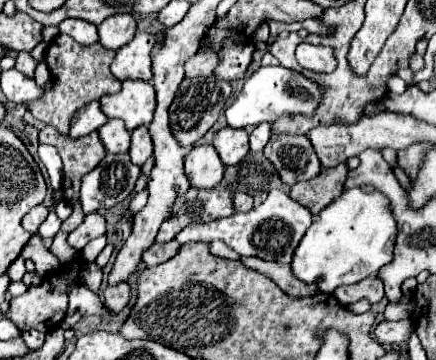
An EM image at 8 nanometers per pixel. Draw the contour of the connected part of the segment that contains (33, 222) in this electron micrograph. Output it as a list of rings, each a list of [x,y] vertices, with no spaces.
[[[44,204],[34,206],[34,208],[22,218],[22,226],[24,226],[24,230],[28,230],[30,234],[34,234],[34,232],[38,230],[38,226],[46,220],[46,216],[48,216],[48,208],[46,208]]]

